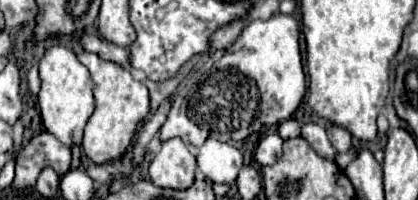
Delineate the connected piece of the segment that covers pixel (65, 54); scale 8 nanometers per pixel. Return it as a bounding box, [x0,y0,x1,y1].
[38,46,94,148]

